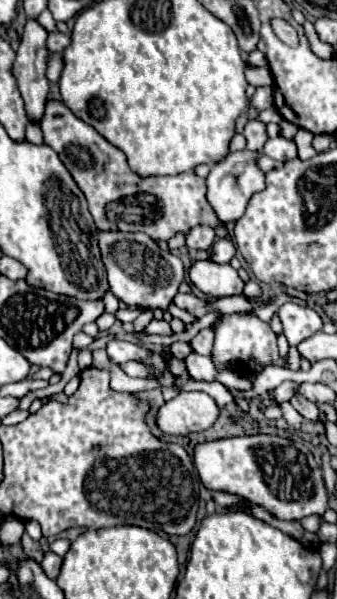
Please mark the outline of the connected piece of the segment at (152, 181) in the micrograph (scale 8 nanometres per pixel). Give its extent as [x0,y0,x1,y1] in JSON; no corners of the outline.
[39,100,219,240]

